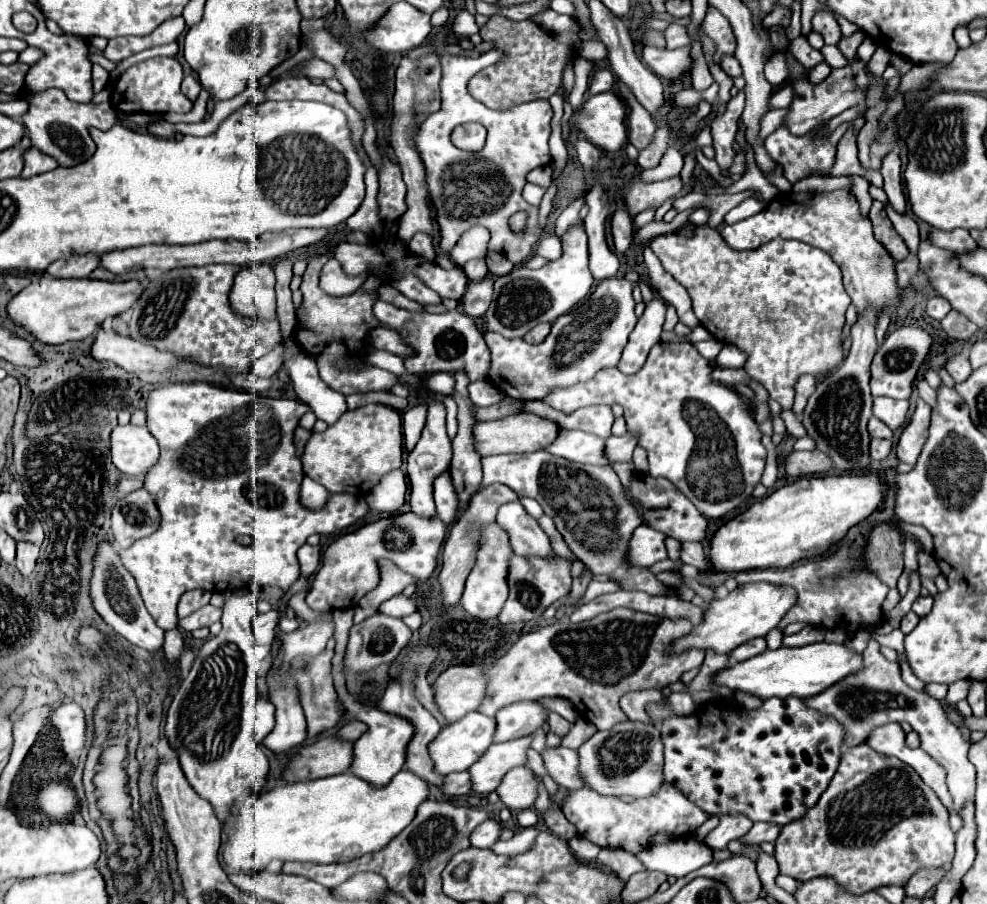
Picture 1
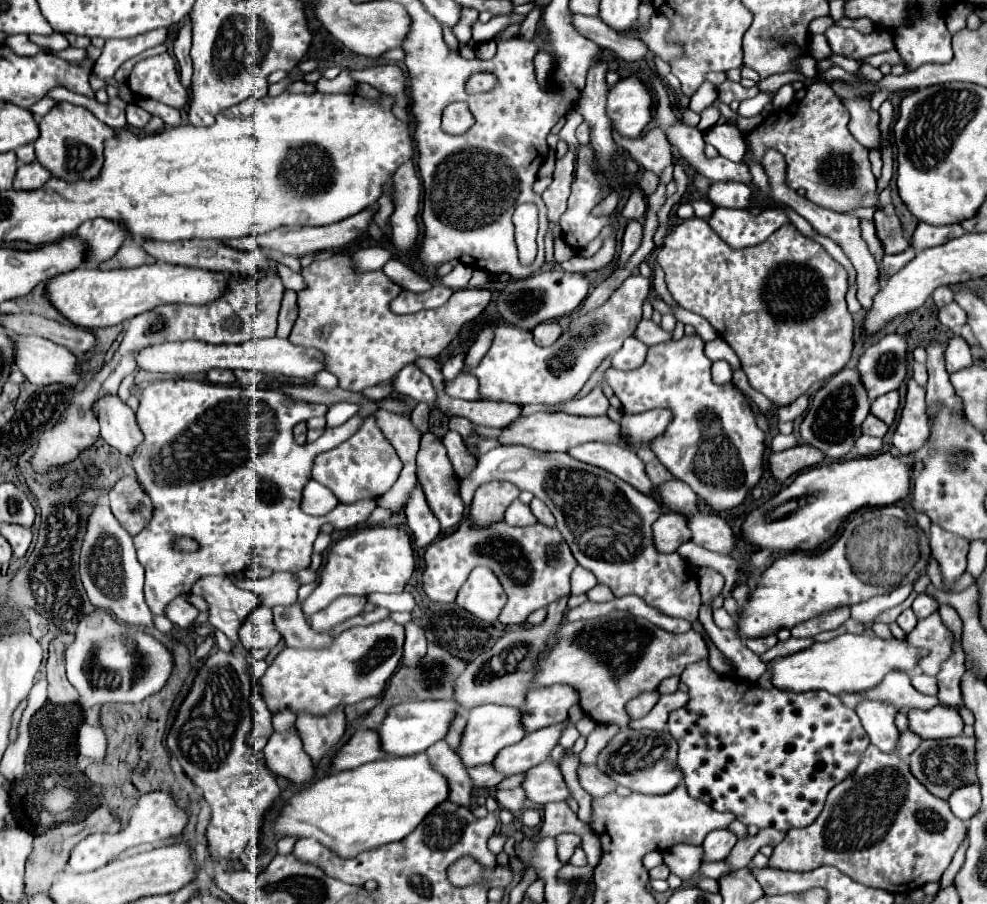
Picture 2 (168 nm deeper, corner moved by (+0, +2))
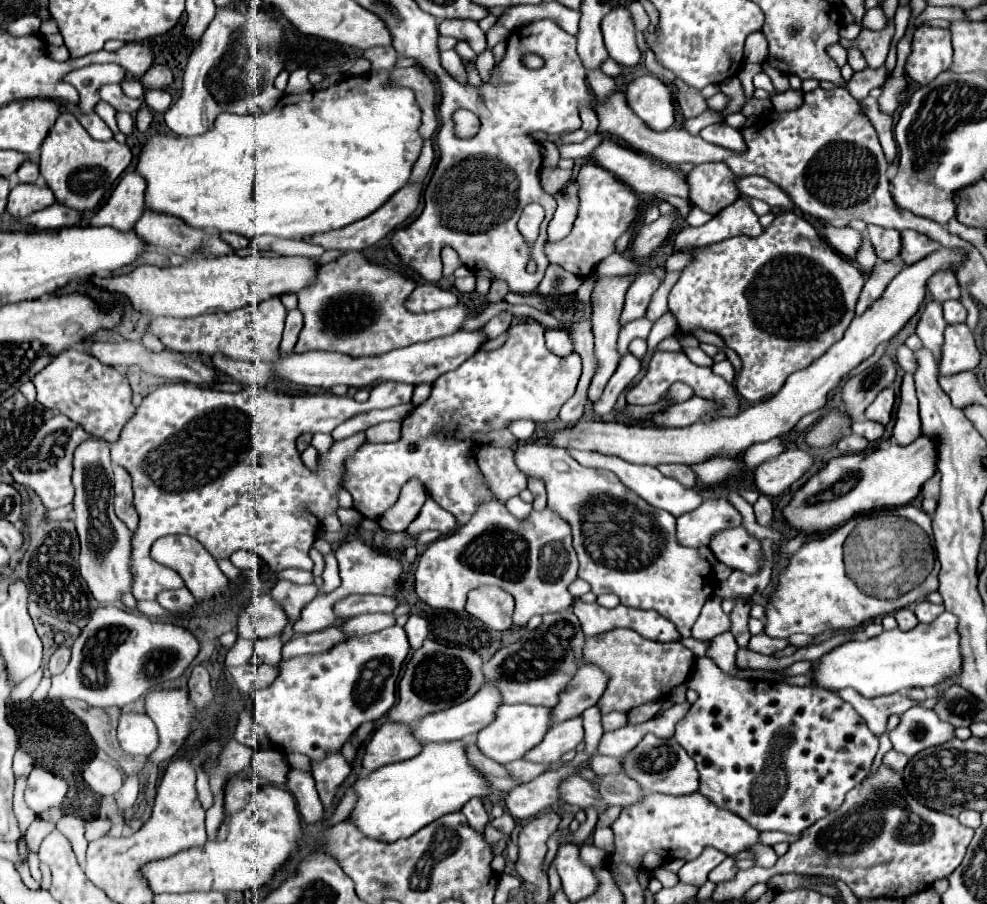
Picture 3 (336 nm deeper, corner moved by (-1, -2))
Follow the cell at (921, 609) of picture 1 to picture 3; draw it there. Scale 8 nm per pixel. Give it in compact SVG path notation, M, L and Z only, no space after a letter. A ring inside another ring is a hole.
M920 601L920 603L916 603L916 607L914 607L914 613L916 613L916 617L918 617L920 623L930 623L930 621L934 621L942 611L944 611L942 605L934 605L934 603L930 603L930 601Z

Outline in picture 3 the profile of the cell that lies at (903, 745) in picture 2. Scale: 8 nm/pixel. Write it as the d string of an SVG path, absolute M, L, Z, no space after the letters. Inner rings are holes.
M888 751L884 755L884 763L894 771L902 771L908 763L908 757L902 757L902 753L896 753L896 751Z

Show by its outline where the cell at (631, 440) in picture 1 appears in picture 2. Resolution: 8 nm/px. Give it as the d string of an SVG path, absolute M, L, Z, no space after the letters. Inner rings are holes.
M653 409L639 415L623 415L621 425L631 441L651 441L665 431L669 421L671 413L667 409Z

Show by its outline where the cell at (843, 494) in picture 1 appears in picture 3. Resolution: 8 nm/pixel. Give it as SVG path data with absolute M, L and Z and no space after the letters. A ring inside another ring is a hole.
M922 435L906 447L898 445L894 439L886 439L876 447L868 447L860 453L840 455L836 459L830 459L822 471L808 479L808 483L784 509L784 517L796 531L820 535L844 525L848 519L862 511L906 505L936 473L936 461L938 439L932 439L928 435Z

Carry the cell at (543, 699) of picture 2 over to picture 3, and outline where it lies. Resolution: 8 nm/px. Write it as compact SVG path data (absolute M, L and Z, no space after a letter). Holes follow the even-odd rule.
M584 663L570 683L572 685L568 685L564 693L560 693L560 703L554 707L552 713L554 723L572 719L586 711L588 707L596 705L600 693L604 693L604 687L608 685L608 675L596 669L596 665Z

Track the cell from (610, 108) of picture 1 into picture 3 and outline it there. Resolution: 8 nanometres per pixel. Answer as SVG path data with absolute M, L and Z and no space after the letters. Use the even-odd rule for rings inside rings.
M654 75L634 79L626 89L626 99L632 111L654 131L666 131L674 125L672 89Z

